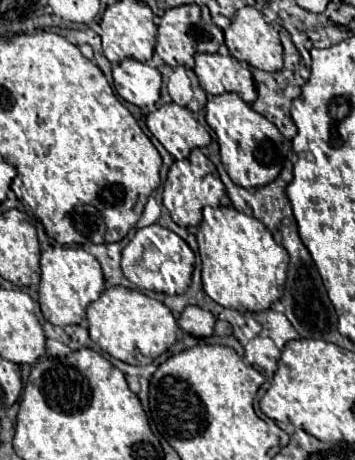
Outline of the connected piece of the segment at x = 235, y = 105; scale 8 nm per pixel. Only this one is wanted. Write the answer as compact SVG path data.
M222 93L222 95L210 97L205 109L206 123L216 133L216 141L220 145L222 165L236 185L244 189L264 187L280 175L282 159L284 159L282 157L282 133L272 121L256 113L236 93Z

